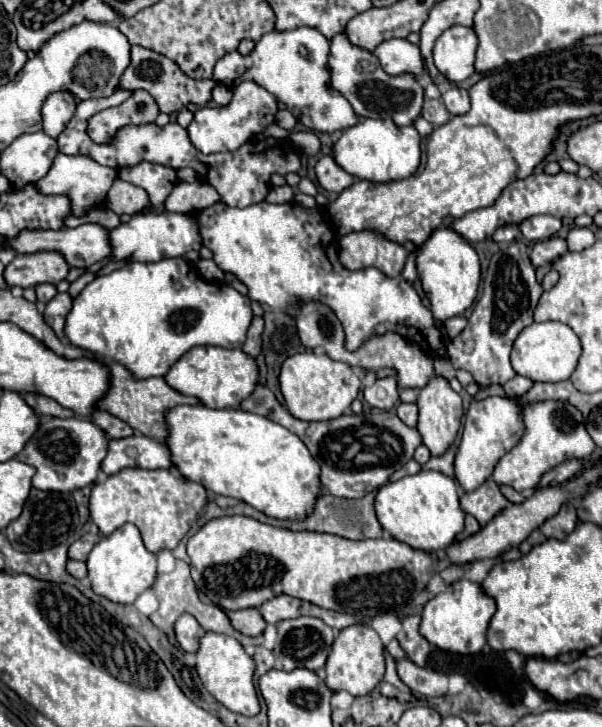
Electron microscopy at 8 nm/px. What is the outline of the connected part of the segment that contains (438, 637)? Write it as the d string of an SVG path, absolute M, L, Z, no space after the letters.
M460 578L446 586L444 592L430 598L422 610L420 634L440 650L458 654L476 654L486 646L486 632L490 618L496 612L496 602L484 592L478 582Z

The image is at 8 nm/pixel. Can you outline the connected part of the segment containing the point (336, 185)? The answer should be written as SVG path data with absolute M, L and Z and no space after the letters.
M332 154L322 156L318 160L318 164L316 164L316 176L318 176L318 182L328 192L334 192L334 194L340 194L344 188L354 184L354 176L348 174L344 168L340 168L336 164L336 160L332 158Z

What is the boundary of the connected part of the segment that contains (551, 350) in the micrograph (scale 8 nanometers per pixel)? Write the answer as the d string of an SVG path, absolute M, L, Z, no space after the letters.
M534 322L528 328L524 328L516 338L510 360L516 374L526 376L534 382L562 382L562 380L568 380L576 370L580 354L582 354L580 338L572 328L568 328L568 324L562 324L562 322L536 324Z

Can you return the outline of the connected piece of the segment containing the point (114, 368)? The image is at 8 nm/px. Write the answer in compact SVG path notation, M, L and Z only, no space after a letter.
M108 362L108 366L110 366L110 372L112 372L110 392L98 404L98 408L118 416L120 420L130 424L134 430L138 430L144 436L150 436L150 438L154 438L158 442L166 440L168 434L170 434L168 432L168 424L164 420L164 412L168 412L170 408L176 408L180 404L200 404L198 398L184 396L184 394L176 392L174 388L170 388L164 378L144 378L144 380L138 380L138 378L132 376L132 372L128 368L124 368L118 362Z

